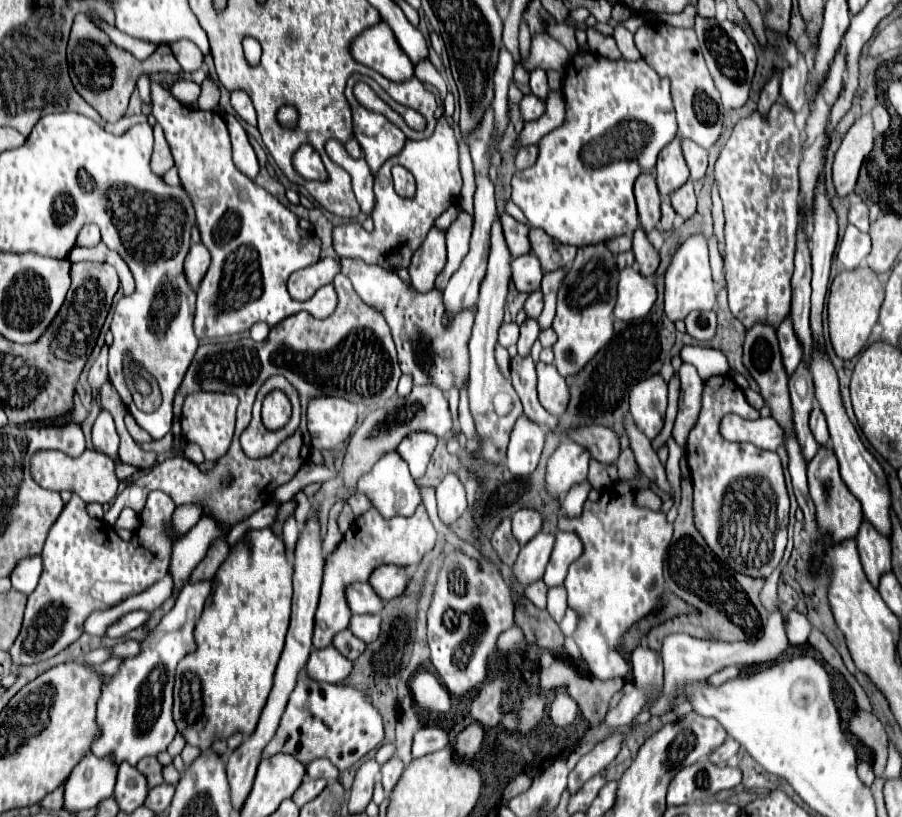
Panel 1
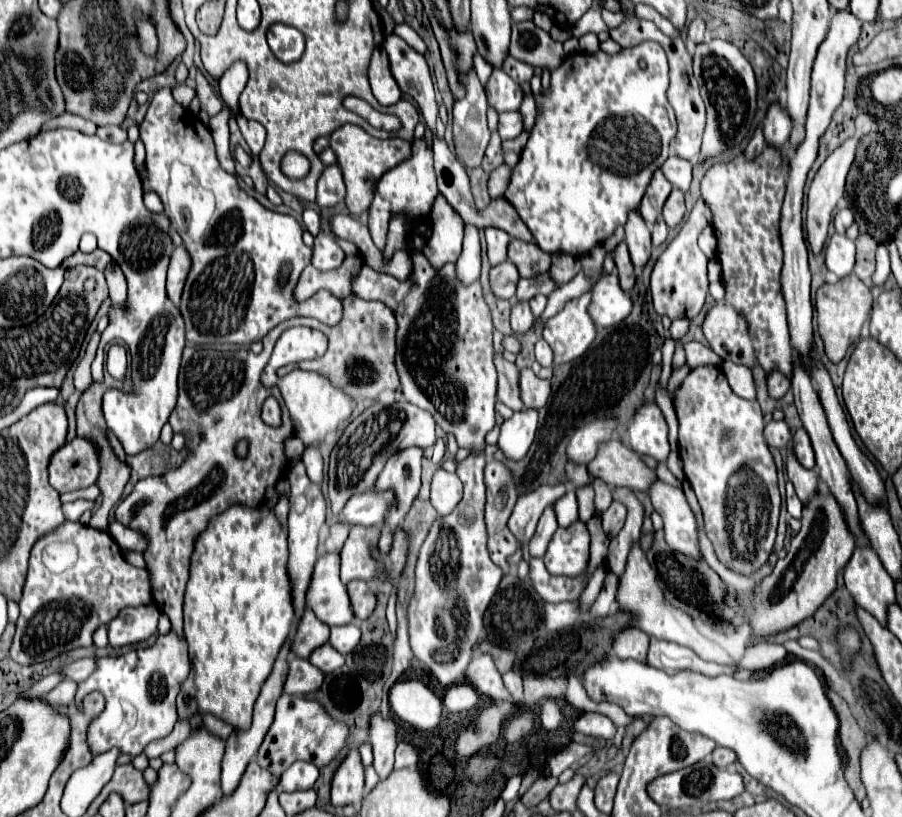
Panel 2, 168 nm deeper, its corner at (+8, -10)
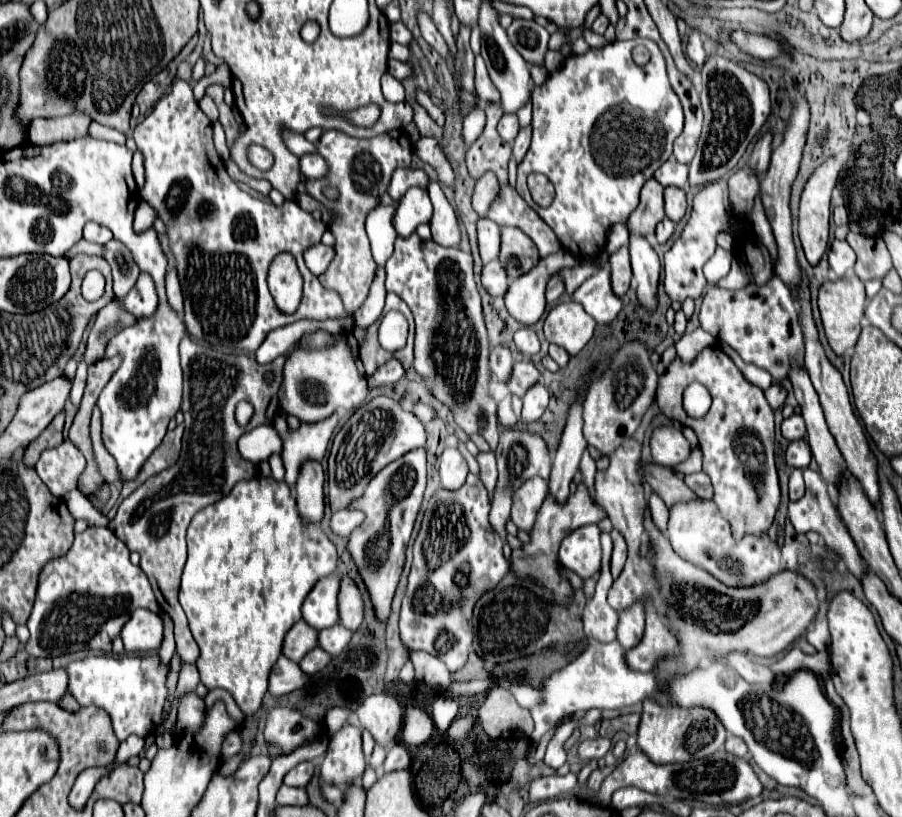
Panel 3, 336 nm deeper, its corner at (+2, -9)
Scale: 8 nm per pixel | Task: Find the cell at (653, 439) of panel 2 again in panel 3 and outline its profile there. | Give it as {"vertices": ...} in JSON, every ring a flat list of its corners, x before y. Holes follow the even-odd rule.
{"vertices":[[661,425,651,433,651,455,657,465,675,467,689,457,689,443,683,433,671,425]]}

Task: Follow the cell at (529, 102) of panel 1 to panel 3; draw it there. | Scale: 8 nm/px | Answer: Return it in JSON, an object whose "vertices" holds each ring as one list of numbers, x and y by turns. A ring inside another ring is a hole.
{"vertices":[[503,113,499,125,497,125,497,131,499,135,507,141,507,143,513,143,517,133,519,133,519,119,515,113]]}

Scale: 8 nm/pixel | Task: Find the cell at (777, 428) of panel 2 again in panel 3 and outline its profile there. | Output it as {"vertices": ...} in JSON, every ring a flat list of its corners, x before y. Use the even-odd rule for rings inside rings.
{"vertices":[[793,413,789,419,785,419,781,423,781,435,787,441,795,441,795,439,803,439,805,435,805,421,799,413]]}

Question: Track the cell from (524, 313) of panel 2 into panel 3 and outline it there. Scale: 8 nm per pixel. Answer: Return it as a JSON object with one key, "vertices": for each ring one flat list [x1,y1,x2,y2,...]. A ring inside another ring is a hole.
{"vertices":[[563,249,545,257,531,269,529,273,517,277,509,285,509,293,505,295,505,305,511,317,515,317,521,325,535,325,545,313,545,285,549,277,553,277,563,267,575,267,577,259]]}

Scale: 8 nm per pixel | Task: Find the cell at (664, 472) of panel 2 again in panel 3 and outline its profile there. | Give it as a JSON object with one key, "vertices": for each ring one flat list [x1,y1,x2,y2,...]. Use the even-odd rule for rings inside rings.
{"vertices":[[701,471,701,473,693,473,693,475,685,475,685,485,693,491,693,493,697,493,697,497,701,497,701,499,711,499,711,495,713,495,713,489,711,489,711,485,709,485,709,477]]}

